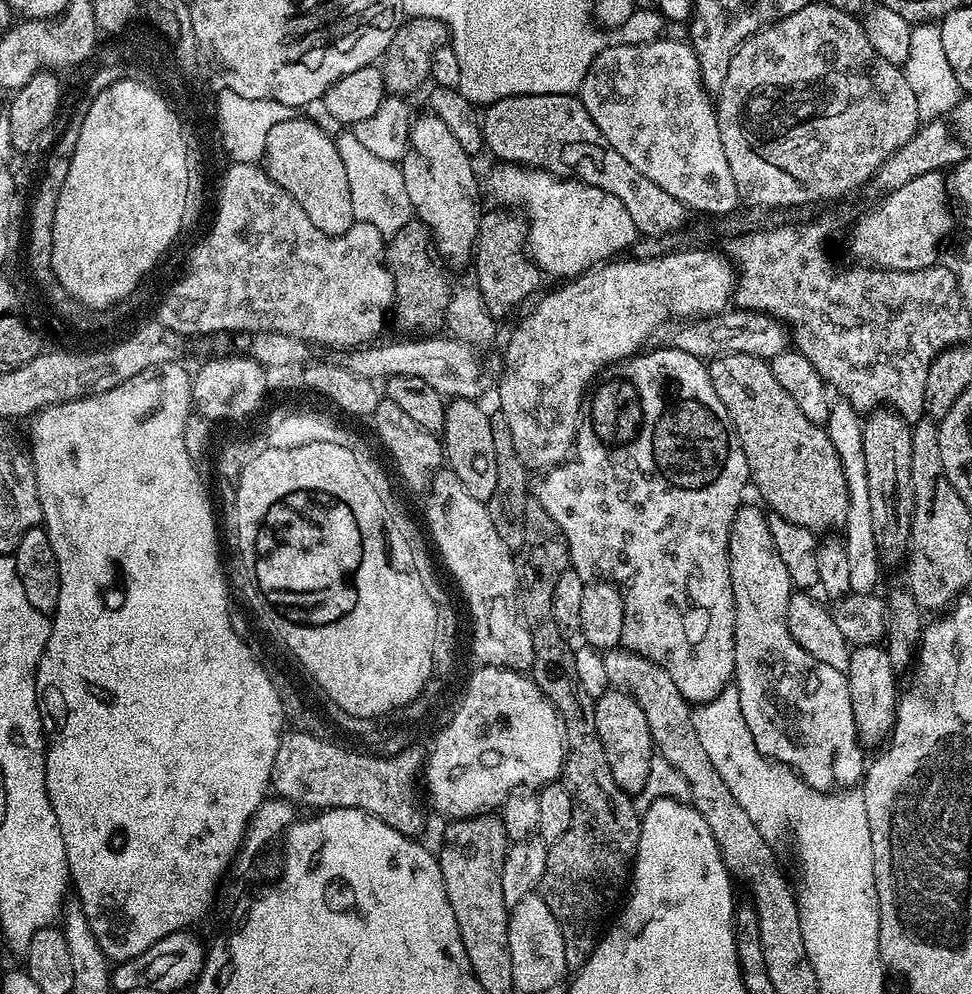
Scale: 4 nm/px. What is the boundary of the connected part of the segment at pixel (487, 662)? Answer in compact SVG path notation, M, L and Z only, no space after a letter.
M451 470L437 471L427 496L432 540L472 615L473 654L481 665L527 673L534 662L534 642L518 611L518 564L512 561L513 549L498 538L487 503L471 496Z

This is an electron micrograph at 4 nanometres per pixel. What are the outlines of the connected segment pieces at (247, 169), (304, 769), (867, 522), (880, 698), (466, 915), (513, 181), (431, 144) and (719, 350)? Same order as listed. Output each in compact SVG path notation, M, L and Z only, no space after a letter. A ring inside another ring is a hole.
M229 163L228 169L224 172L224 177L220 180L220 197L216 200L216 213L213 214L212 220L207 225L212 236L200 245L196 250L196 256L192 256L192 272L188 272L188 279L172 296L168 297L168 302L163 303L158 308L158 320L170 330L187 338L193 336L212 336L215 332L228 332L235 334L238 332L277 332L278 334L290 334L290 338L307 340L309 345L329 344L330 347L342 348L344 350L354 350L359 346L367 345L380 331L384 328L384 319L389 319L392 310L392 300L394 299L394 280L384 262L384 250L386 247L386 238L378 230L378 226L370 226L354 222L350 230L341 236L327 236L310 218L306 218L306 210L278 186L264 171L263 167L256 164L234 164Z
M288 730L281 735L278 754L274 754L271 787L279 799L289 800L301 809L361 808L374 814L382 822L394 826L394 830L398 830L404 836L416 838L421 835L419 832L424 828L425 805L422 803L421 793L420 796L416 793L416 784L418 788L418 777L423 773L425 763L426 748L425 745L420 745L420 742L413 742L410 747L403 748L393 756L378 756L375 761L370 761L359 756L350 756L327 744L320 744L319 735Z
M840 398L835 401L830 410L830 418L826 431L830 442L834 442L834 450L842 462L842 474L846 474L846 494L848 509L842 529L842 539L846 550L846 563L850 565L850 586L852 592L868 594L880 580L882 561L880 551L874 542L874 526L870 518L870 485L866 482L866 454L862 450L861 413L848 405L848 401Z
M880 644L853 647L846 675L850 686L850 706L854 706L856 736L865 749L871 750L876 747L879 749L892 733L898 699L898 687L896 688L898 674L894 666L890 666L887 647Z
M485 814L482 815L482 822L476 822L476 824L467 824L467 822L470 822L470 818L453 821L447 825L450 829L450 836L452 836L450 852L452 852L452 858L458 860L458 864L446 864L448 868L442 870L442 878L443 885L446 886L446 898L450 898L450 907L453 908L454 918L458 921L459 932L464 939L463 945L466 948L467 957L470 959L475 976L482 978L482 960L500 960L502 958L500 944L504 942L504 936L500 934L502 932L502 922L500 921L503 921L506 916L506 909L500 904L502 866L508 856L510 839L499 815Z
M522 164L495 165L497 168L488 176L486 188L492 191L497 205L508 210L522 210L522 215L528 225L528 250L537 268L545 277L564 276L560 278L575 278L588 272L601 262L613 259L614 254L620 254L623 248L631 249L638 239L634 222L630 218L626 206L614 198L614 194L606 194L598 190L598 186L584 184L580 180L553 176L540 168L526 168Z
M431 114L425 116L417 115L412 122L412 129L408 132L408 143L402 161L404 169L404 181L406 182L406 195L410 197L410 206L412 207L415 219L421 220L426 227L428 233L432 235L432 242L436 246L436 251L445 265L460 268L464 263L473 259L476 250L476 239L478 238L478 230L480 229L480 217L482 215L482 207L480 208L480 188L482 192L482 184L476 181L476 172L472 169L473 157L466 150L462 150L462 145L459 144L458 138L454 138L454 134L450 134L450 130L446 126L446 122L442 122L442 118Z
M745 308L717 312L715 316L701 316L691 322L680 322L669 334L667 343L686 354L701 358L715 358L726 354L750 354L771 362L775 356L789 351L790 333L772 316L764 312L747 312Z

